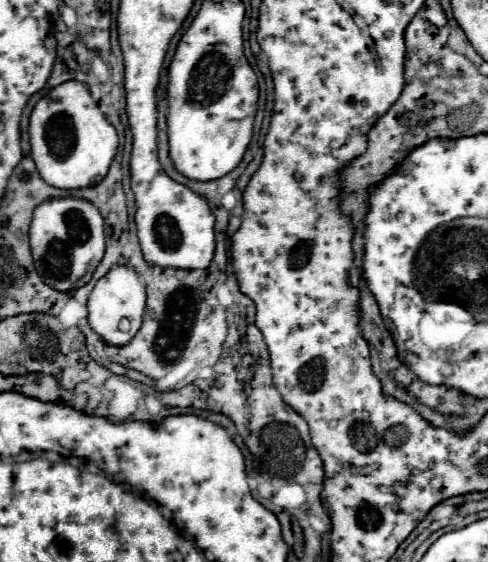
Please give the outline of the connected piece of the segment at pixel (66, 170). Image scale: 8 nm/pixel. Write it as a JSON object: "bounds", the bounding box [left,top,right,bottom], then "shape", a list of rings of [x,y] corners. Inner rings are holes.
{"bounds":[29,79,119,189],"shape":[[[69,79],[41,97],[29,117],[31,155],[47,183],[61,189],[79,189],[99,183],[117,153],[119,137],[105,119],[85,83]]]}

